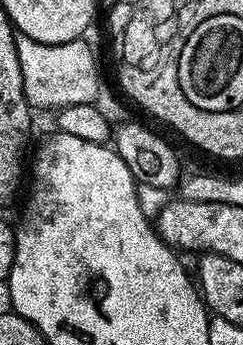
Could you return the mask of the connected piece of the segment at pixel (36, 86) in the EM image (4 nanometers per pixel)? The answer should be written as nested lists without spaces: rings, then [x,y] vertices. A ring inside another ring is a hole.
[[[17,34],[18,65],[22,65],[22,89],[26,93],[29,107],[41,107],[51,112],[53,109],[86,105],[99,100],[100,67],[96,64],[96,55],[91,45],[84,42],[77,42],[74,49],[69,49],[64,45],[46,45],[42,41]]]

